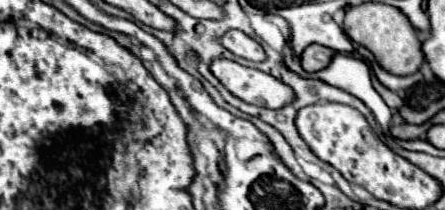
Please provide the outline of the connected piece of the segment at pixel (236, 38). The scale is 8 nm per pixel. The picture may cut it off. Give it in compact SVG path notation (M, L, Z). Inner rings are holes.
M227 31L223 35L223 45L237 57L243 57L249 61L265 61L265 51L261 43L257 43L243 31Z

